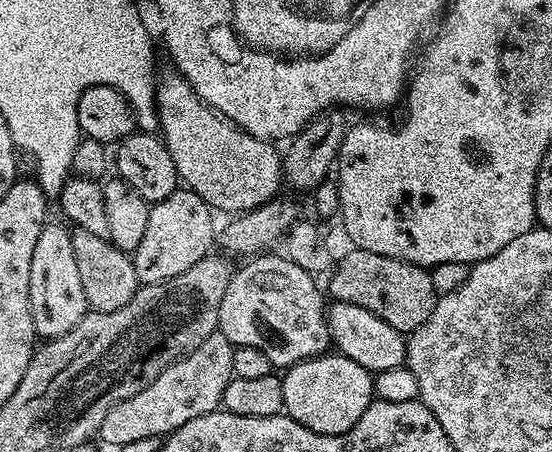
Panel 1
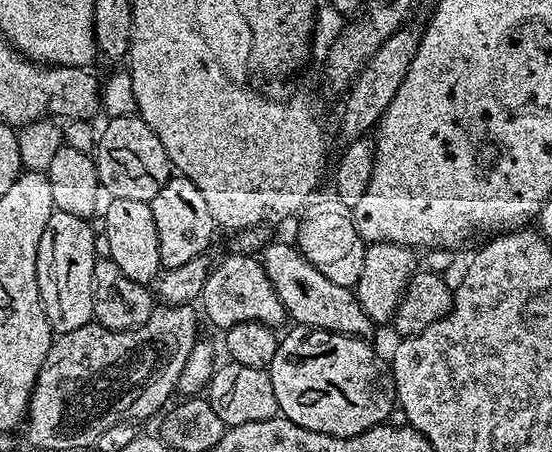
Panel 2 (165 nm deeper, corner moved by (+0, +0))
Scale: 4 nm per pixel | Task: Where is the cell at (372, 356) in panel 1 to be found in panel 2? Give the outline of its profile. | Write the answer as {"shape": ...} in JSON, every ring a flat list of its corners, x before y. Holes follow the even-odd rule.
{"shape":[[269,242,262,249,262,263,285,313,292,316,297,325,305,328,321,328,327,332,341,332,347,336,371,337,374,325,366,310,358,302,355,291,330,282,320,268,315,268,299,251,295,243]]}

